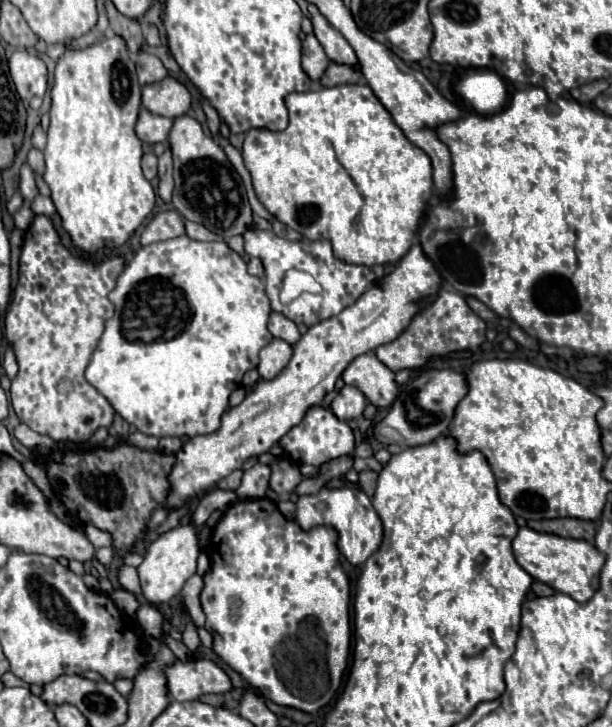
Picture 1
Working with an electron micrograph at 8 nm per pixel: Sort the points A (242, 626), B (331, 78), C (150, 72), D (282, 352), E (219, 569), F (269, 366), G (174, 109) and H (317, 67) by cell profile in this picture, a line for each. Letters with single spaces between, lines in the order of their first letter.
A E
B
C
D F
G
H

